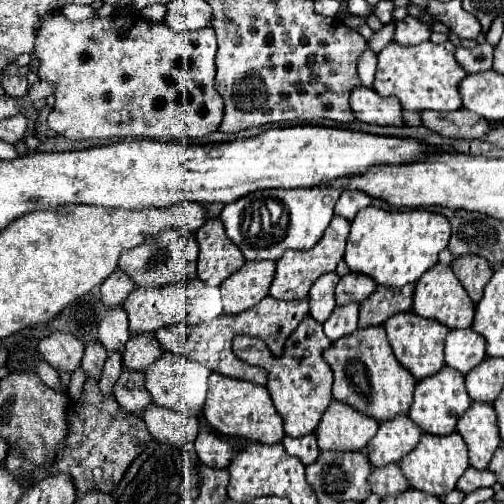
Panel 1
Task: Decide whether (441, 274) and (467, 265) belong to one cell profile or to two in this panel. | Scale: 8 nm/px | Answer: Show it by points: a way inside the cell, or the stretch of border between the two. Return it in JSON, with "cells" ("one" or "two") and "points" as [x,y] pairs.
{"cells":"two","points":[[451,266],[456,278],[464,286],[466,292],[471,296],[470,300],[475,305]]}

